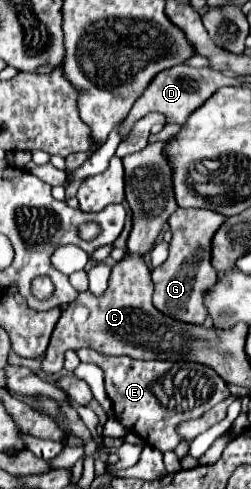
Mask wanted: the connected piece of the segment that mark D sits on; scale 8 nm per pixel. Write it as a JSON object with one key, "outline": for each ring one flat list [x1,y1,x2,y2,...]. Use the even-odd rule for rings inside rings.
{"outline":[[175,65,175,67,155,75,155,79,147,85,143,95,131,107,131,113,127,115,121,133,123,133,123,137,127,137,127,133,133,127,133,123,137,123,141,117,145,117,151,111,157,111,157,113,165,115,169,125,173,125,173,123,183,125,183,121,187,121,187,117,193,113,195,107,203,105,203,101,207,101,219,87,225,87,225,85,235,85,235,79,229,79,223,73,213,71,209,67,193,69,193,67,187,67,187,65]]}

